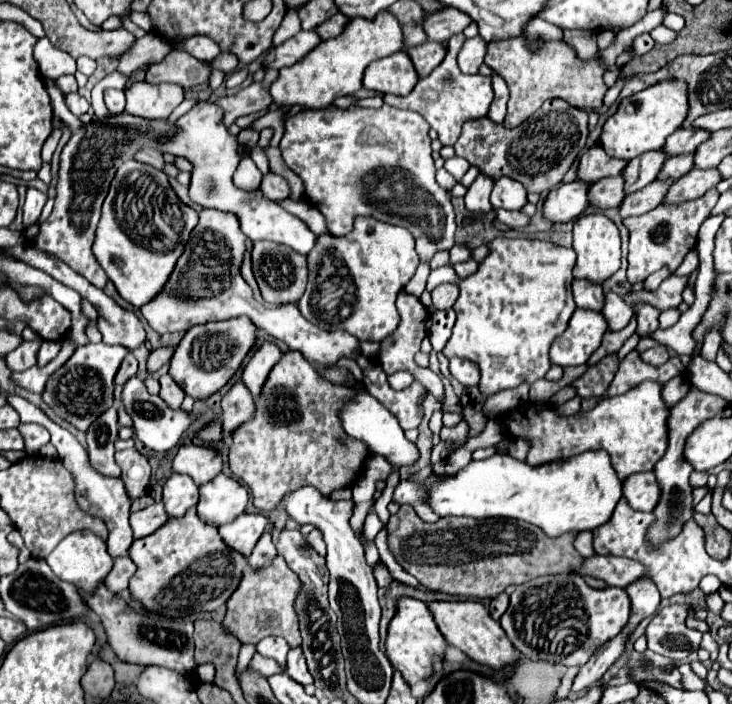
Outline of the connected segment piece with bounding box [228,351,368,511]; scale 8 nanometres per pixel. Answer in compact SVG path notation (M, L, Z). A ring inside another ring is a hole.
M298 351L282 353L282 359L270 371L270 377L266 377L266 385L262 385L262 397L254 401L256 405L254 417L232 433L232 445L228 455L230 471L234 473L236 479L244 481L250 487L254 505L258 509L264 511L276 509L282 495L302 485L314 485L324 495L328 495L334 489L350 487L356 483L364 459L368 457L368 449L362 441L348 439L346 433L342 431L338 411L342 407L342 401L346 401L346 397L350 395L352 393L346 387L342 389L338 385L330 385L328 381L322 381L316 367L310 365L310 361L302 357L302 353Z

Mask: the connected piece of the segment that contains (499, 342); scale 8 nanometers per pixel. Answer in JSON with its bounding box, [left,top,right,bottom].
[426,237,576,397]

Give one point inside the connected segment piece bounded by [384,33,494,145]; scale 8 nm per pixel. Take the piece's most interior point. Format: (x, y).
(447, 98)

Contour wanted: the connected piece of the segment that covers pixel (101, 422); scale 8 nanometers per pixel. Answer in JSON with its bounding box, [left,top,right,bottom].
[86,407,120,477]

